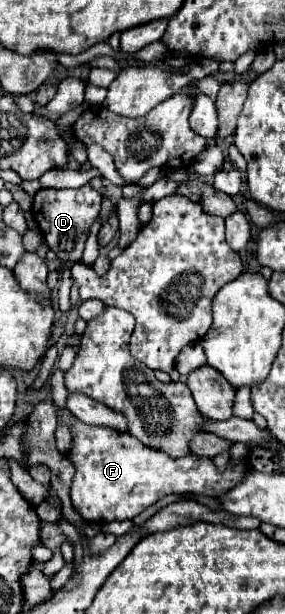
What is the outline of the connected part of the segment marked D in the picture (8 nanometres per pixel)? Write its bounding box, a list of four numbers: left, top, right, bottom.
[32,183,102,263]

